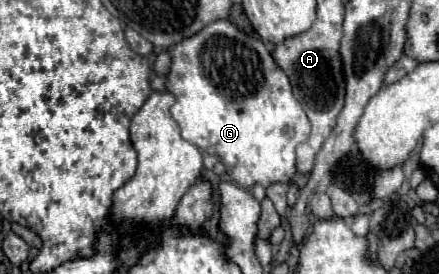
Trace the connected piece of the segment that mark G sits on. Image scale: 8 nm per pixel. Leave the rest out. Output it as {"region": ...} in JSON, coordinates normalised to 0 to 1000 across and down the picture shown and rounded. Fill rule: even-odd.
{"region":[[[517,69],[485,84],[490,91],[472,91],[458,120],[431,135],[431,150],[412,150],[412,164],[380,179],[390,201],[390,252],[376,325],[403,354],[390,383],[390,420],[412,464],[412,500],[449,529],[462,558],[494,566],[517,639],[558,690],[572,690],[581,668],[599,682],[658,668],[672,639],[672,544],[681,522],[699,515],[708,478],[704,434],[686,376],[667,354],[658,281],[631,245],[604,157],[522,91],[526,77]]]}

